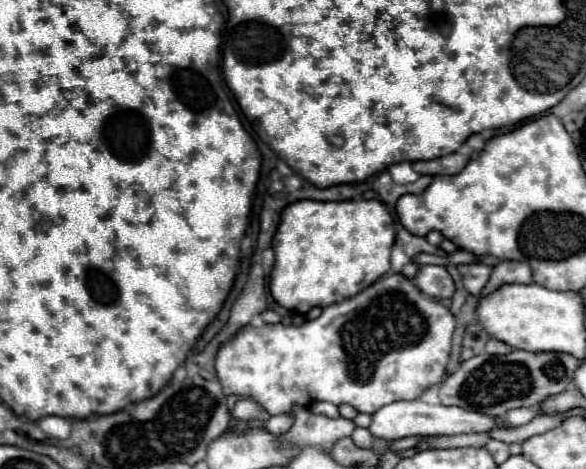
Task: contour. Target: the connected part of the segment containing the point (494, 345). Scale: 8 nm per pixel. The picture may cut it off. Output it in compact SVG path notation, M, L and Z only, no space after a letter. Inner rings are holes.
M490 338L488 344L486 344L486 352L488 352L488 354L508 354L510 350L512 350L512 348L510 348L508 344L504 344L504 342L496 340L496 338Z

